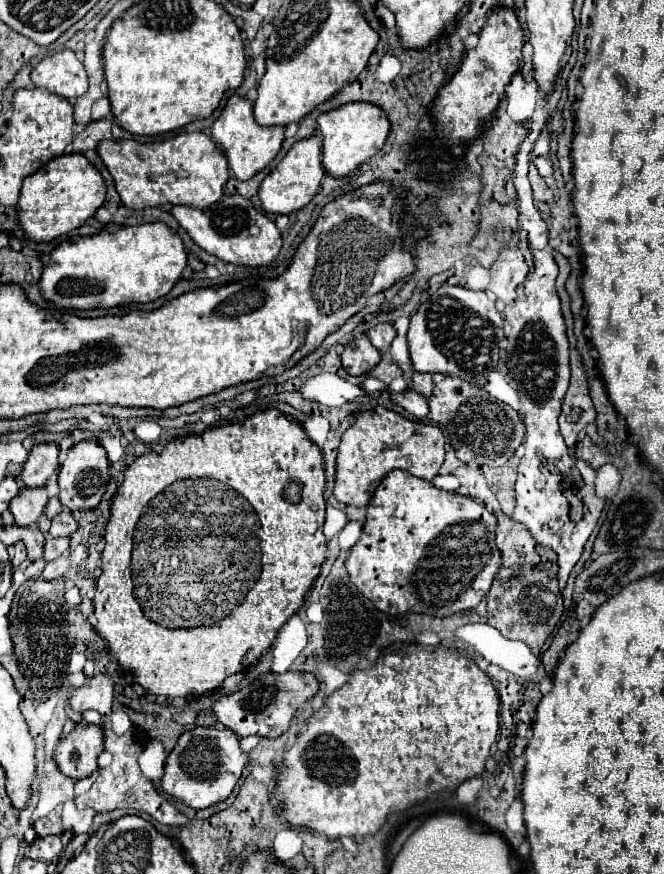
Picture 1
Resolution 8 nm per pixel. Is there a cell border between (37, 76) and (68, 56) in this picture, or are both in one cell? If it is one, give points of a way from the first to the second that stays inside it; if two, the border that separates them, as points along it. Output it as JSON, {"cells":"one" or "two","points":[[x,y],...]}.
{"cells":"one","points":[[38,79]]}

